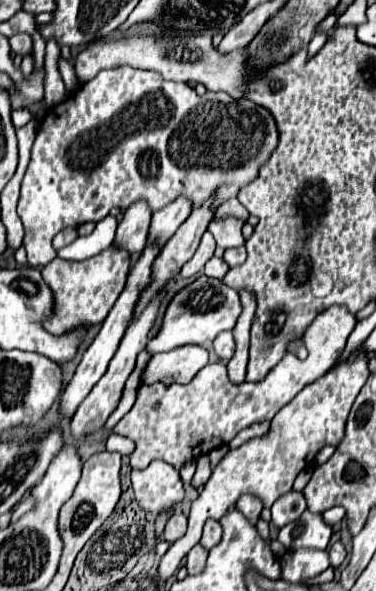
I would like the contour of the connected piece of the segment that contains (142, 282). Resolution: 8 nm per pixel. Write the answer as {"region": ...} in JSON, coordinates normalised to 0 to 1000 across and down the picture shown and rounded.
{"region":[[[396,411],[396,418],[386,415],[386,421],[375,425],[370,442],[359,445],[359,452],[348,455],[348,462],[343,462],[343,469],[338,469],[338,482],[332,482],[327,496],[316,499],[311,513],[306,513],[301,523],[290,526],[290,533],[285,533],[285,540],[274,543],[274,550],[269,550],[258,570],[247,574],[247,580],[242,580],[242,584],[231,587],[231,594],[221,597],[221,607],[215,607],[215,614],[210,614],[210,621],[205,621],[205,628],[199,628],[199,635],[194,635],[194,641],[189,641],[189,648],[184,648],[184,655],[168,662],[168,672],[162,672],[162,699],[168,699],[173,706],[189,706],[189,702],[205,695],[205,689],[215,685],[215,679],[237,668],[237,662],[247,658],[247,651],[253,651],[253,648],[274,638],[274,631],[285,628],[285,618],[290,618],[290,611],[301,607],[301,601],[306,601],[306,594],[311,594],[311,587],[316,587],[316,577],[322,577],[322,570],[332,567],[332,560],[338,560],[338,553],[343,553],[343,547],[348,547],[348,540],[354,540],[354,530],[359,530],[359,519],[364,519],[364,513],[370,513],[370,503],[375,503],[380,489],[391,489],[391,486],[402,482],[402,452],[407,452],[407,442],[418,438],[423,428],[428,428],[428,418],[423,418],[418,411]]]}

